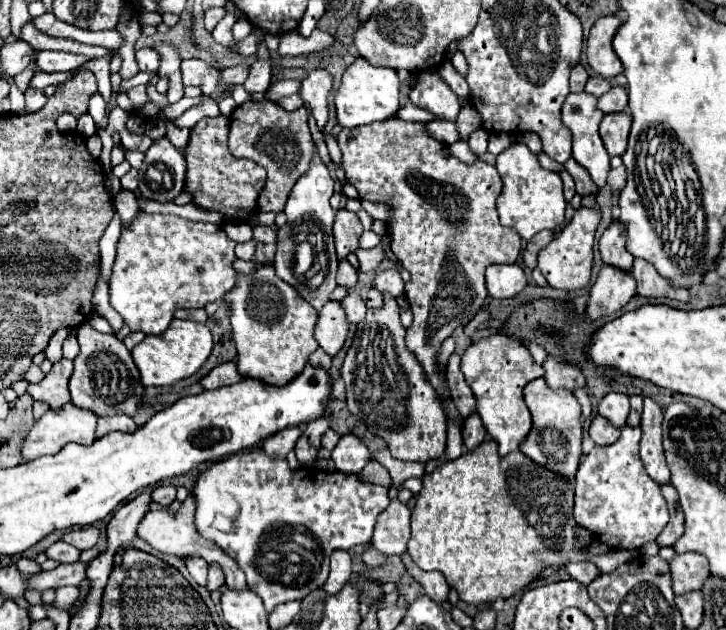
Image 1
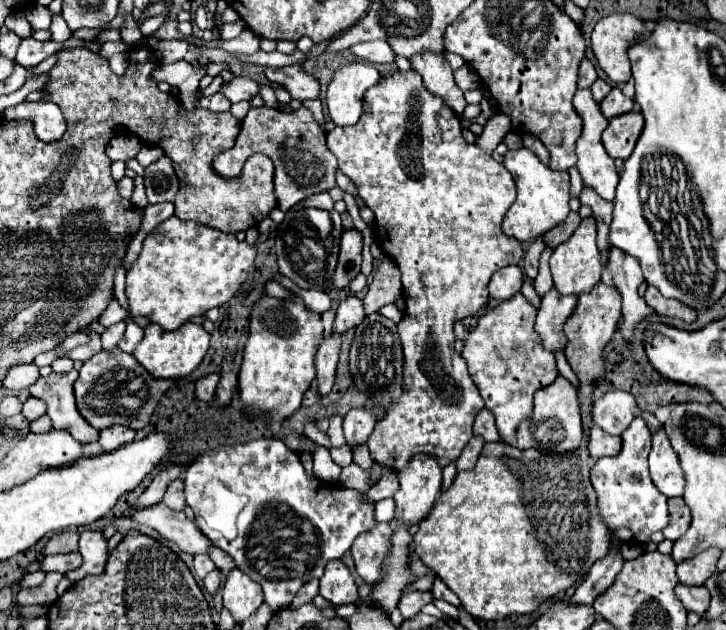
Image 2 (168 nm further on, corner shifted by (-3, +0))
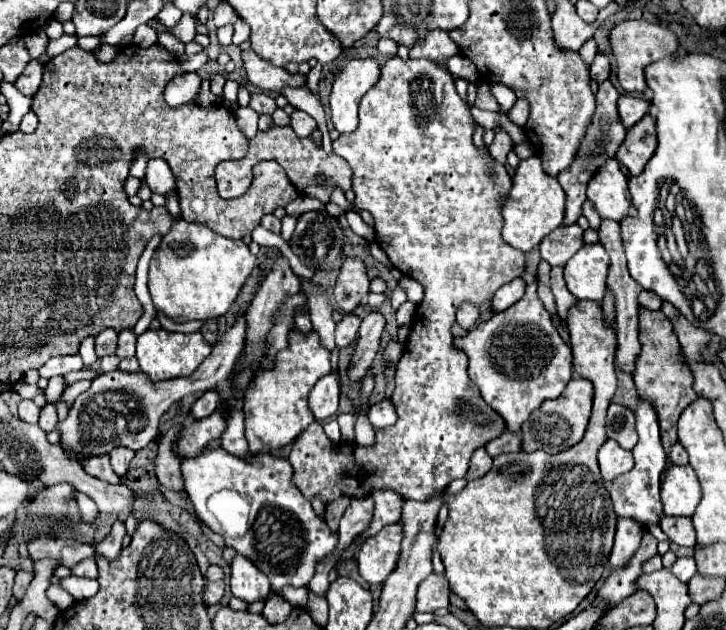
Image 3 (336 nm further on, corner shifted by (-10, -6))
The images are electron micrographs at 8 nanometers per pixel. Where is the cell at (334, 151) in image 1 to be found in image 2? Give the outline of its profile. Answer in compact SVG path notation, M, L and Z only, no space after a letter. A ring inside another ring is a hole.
M295 63L289 67L265 67L265 77L269 79L269 83L277 83L281 87L285 87L291 97L303 101L303 99L317 99L321 85L317 83L315 77L307 75L303 71L303 63Z

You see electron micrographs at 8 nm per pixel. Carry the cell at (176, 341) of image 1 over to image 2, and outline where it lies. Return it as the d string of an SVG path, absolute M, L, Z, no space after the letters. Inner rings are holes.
M151 323L145 327L143 341L135 347L135 359L157 379L169 379L169 377L185 377L193 369L199 367L203 361L203 355L209 349L209 333L195 323L185 323L177 331L165 331L159 325Z

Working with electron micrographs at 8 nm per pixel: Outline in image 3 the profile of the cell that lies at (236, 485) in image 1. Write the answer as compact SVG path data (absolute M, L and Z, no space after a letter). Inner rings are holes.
M218 447L182 463L184 487L200 521L206 523L214 533L222 535L226 547L232 547L236 553L250 559L270 579L270 587L274 593L280 593L286 585L308 585L308 581L314 577L316 565L324 557L332 555L338 547L338 531L332 531L326 519L314 513L310 501L302 495L302 491L298 491L298 487L294 487L292 477L294 469L290 467L290 461L272 453L254 453L244 459L230 455L228 451L222 451L222 447Z

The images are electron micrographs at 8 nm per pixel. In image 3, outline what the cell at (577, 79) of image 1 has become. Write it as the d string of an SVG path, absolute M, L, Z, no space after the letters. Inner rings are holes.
M598 53L596 59L594 59L594 63L590 65L590 79L600 85L602 81L608 79L608 75L610 75L610 61L604 55Z

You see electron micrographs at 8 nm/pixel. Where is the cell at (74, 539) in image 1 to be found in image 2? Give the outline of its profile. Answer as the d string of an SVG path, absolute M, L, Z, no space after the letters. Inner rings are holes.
M77 531L55 533L55 535L47 541L47 545L43 547L43 555L57 555L57 553L77 551L77 541L79 541L79 533L77 533Z

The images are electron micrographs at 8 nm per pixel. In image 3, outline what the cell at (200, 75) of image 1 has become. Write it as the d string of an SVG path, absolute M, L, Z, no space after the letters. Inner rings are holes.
M252 93L248 107L254 109L256 113L268 113L268 115L272 115L274 109L276 109L276 101L268 93Z

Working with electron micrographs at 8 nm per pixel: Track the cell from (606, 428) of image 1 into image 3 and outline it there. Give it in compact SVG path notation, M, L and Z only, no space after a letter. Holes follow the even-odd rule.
M608 439L600 447L598 463L600 463L600 471L602 471L602 479L604 479L606 487L612 483L614 477L618 477L618 475L622 475L634 467L632 453L618 447L618 443L614 443L614 439Z

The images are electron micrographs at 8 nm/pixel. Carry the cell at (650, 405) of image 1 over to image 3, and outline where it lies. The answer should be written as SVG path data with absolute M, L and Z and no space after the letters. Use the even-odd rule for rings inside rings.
M676 465L664 469L662 475L662 503L666 515L690 517L700 501L700 487L690 465Z

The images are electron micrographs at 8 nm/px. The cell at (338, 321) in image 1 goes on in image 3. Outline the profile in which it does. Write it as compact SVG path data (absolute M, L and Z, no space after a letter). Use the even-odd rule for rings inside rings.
M330 371L310 391L308 405L316 419L328 419L338 411L338 397L340 397L340 377L338 371Z

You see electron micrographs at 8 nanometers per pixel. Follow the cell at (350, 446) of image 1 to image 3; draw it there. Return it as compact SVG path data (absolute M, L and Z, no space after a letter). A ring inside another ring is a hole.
M380 401L376 405L370 407L368 411L368 421L374 429L386 429L390 425L396 423L396 411L394 411L394 405L390 401Z

